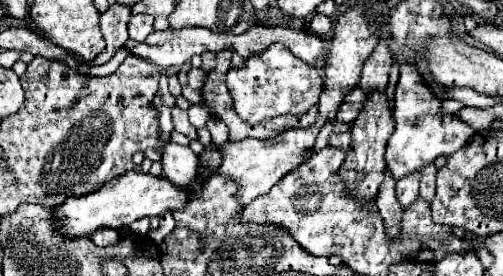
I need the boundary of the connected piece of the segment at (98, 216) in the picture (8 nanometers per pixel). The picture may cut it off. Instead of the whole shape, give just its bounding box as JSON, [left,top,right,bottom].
[55,171,189,237]

